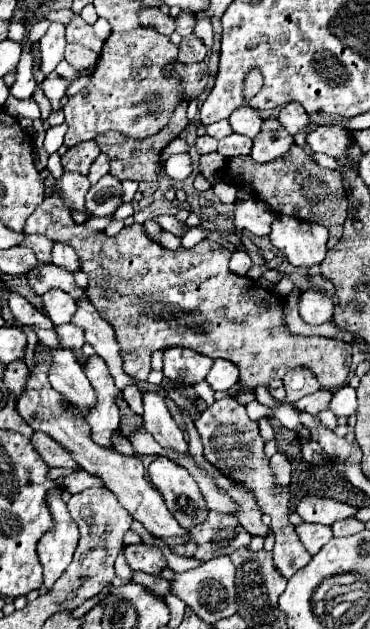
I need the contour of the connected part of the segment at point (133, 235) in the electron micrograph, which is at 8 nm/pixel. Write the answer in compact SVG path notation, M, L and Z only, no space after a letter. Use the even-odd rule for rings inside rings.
M48 197L44 203L28 217L24 233L40 233L54 241L70 245L84 263L84 273L88 275L88 297L90 303L98 309L98 313L114 327L116 339L122 347L124 371L132 375L136 381L146 381L150 371L150 355L158 349L166 347L188 347L196 353L211 359L228 359L240 367L240 383L250 391L256 391L258 385L266 385L272 377L284 377L286 371L294 367L308 367L320 381L322 389L338 387L350 373L352 363L352 345L342 343L338 339L326 337L300 337L290 335L284 327L284 303L272 291L260 287L248 277L238 277L228 269L230 251L214 241L200 241L194 249L180 247L178 251L170 251L156 241L148 239L142 231L142 225L134 223L124 227L118 235L108 237L102 231L88 229L84 225L76 225L70 209L64 207L60 197Z

